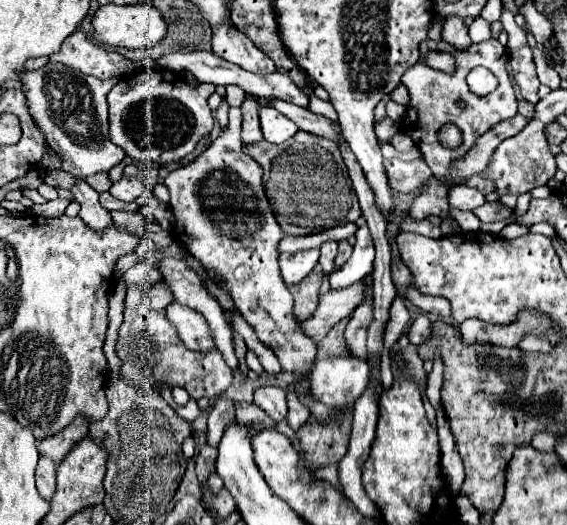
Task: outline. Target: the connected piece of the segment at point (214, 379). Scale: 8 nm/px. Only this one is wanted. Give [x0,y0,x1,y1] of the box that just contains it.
[115,285,233,399]

